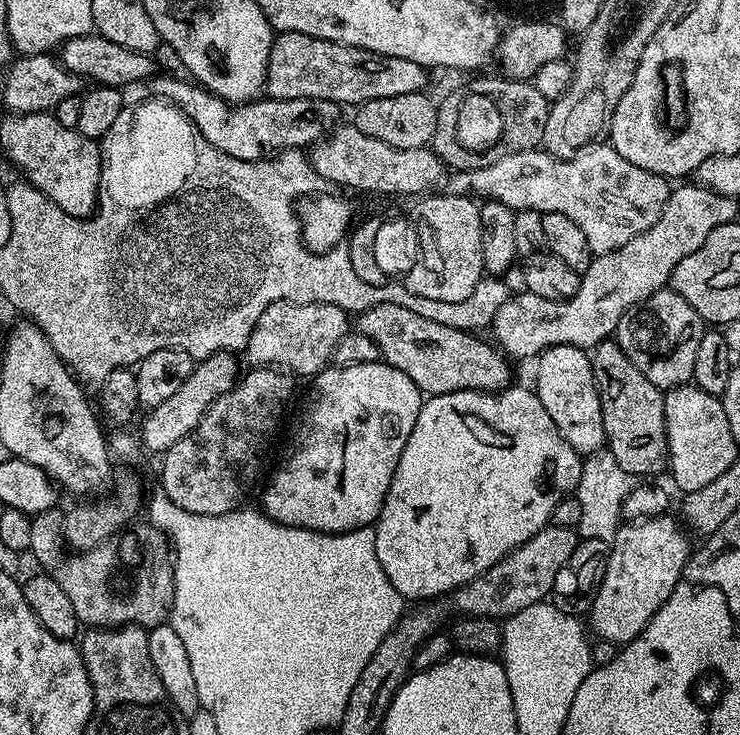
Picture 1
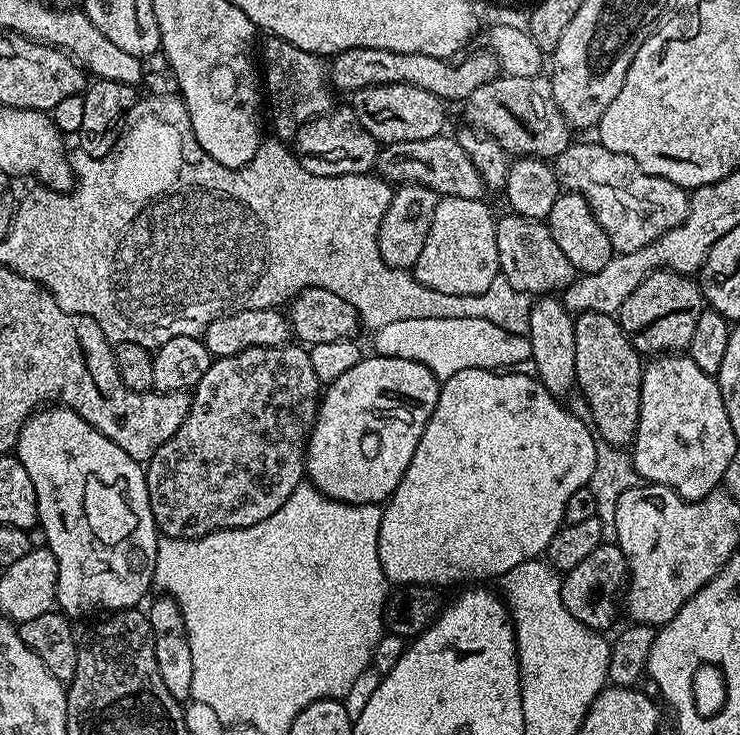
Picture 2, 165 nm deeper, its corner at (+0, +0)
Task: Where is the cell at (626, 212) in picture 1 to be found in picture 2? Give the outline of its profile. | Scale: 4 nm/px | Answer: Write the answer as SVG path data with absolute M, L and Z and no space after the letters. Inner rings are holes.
M599 142L569 144L566 150L562 150L562 154L554 157L554 167L556 179L567 191L577 192L582 194L582 198L586 198L594 218L598 218L598 224L602 226L602 230L606 230L606 238L610 238L613 253L642 250L642 246L654 242L666 230L681 224L688 213L689 193L685 189L666 178L646 174L638 166L638 162L634 162L634 158L626 154L614 154L614 150L606 150Z

